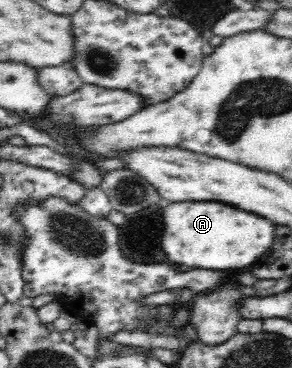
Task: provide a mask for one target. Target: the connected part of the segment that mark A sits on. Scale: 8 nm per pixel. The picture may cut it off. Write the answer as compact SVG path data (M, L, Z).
M177 202L163 208L165 234L161 246L175 264L209 270L237 270L253 264L275 240L275 224L263 216L249 214L219 202Z

